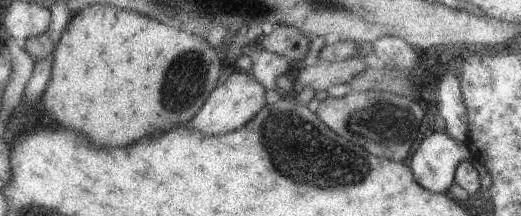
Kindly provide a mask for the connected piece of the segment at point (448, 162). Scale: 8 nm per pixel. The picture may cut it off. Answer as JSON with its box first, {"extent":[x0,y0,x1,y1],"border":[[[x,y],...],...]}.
{"extent":[410,132,472,193],"border":[[[445,132],[433,133],[424,138],[416,148],[414,154],[410,158],[410,164],[414,180],[426,190],[433,193],[446,193],[448,187],[454,183],[454,175],[456,165],[460,161],[472,161],[471,152],[464,143],[456,142],[450,138]]]}

